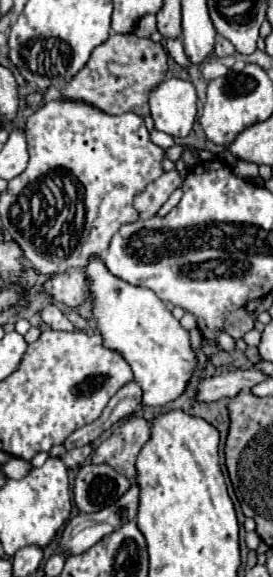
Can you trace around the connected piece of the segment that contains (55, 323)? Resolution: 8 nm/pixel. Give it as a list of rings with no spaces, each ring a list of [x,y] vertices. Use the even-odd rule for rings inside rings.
[[[55,305],[45,307],[45,309],[41,311],[41,319],[43,319],[43,323],[45,323],[47,327],[51,327],[51,329],[55,329],[55,331],[73,331],[73,329],[75,329],[75,327],[71,325],[71,321],[63,315],[63,311],[61,311],[59,307],[55,307]]]

